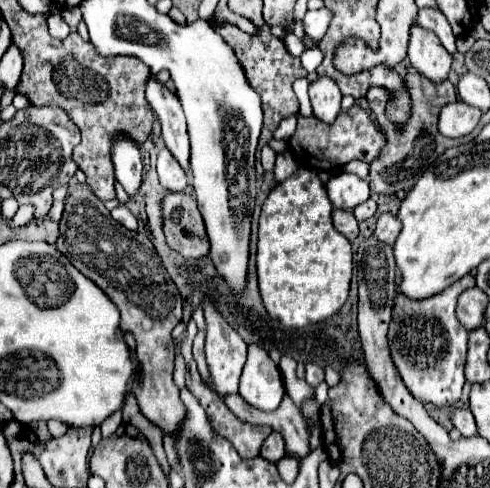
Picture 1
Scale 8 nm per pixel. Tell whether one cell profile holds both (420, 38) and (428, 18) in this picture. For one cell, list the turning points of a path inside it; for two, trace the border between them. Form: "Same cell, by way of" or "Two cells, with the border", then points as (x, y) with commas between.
Two cells, with the border (417, 20), (420, 26), (430, 29), (432, 32), (435, 32), (439, 36), (439, 39), (441, 40), (443, 47), (447, 50), (449, 56), (452, 56)

